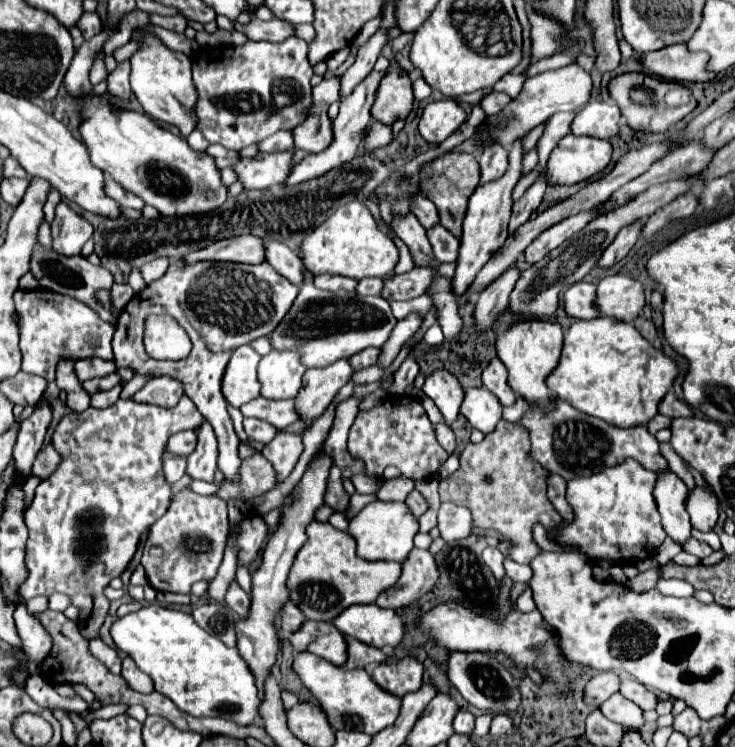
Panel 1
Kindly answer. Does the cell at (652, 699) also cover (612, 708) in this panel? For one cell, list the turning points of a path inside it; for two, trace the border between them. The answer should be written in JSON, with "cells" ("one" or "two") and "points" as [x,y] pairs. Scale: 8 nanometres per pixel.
{"cells":"two","points":[[619,691],[628,700],[631,700],[632,702],[634,702],[634,704],[637,704],[643,711]]}

